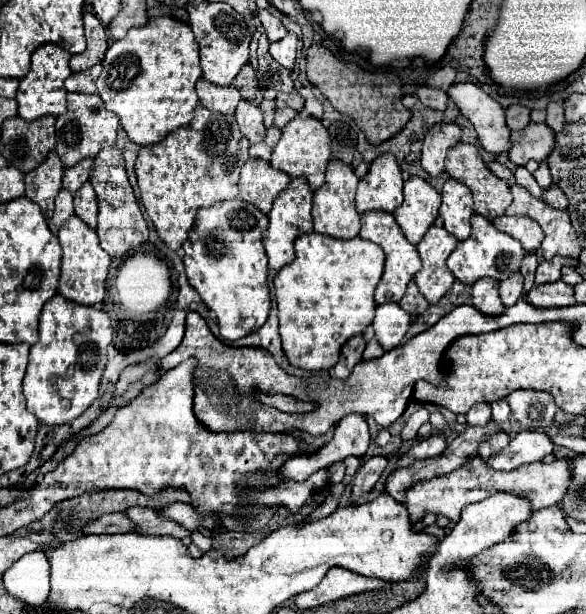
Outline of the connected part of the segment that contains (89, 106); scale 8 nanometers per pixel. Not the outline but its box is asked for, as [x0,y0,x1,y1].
[56,93,118,167]

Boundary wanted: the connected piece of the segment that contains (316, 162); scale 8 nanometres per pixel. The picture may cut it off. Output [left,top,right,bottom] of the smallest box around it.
[270,117,330,191]

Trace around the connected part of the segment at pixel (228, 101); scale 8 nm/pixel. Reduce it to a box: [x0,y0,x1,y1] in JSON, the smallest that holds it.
[196,79,240,113]

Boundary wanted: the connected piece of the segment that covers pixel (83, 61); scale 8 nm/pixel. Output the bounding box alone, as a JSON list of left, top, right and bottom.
[70,13,108,71]

